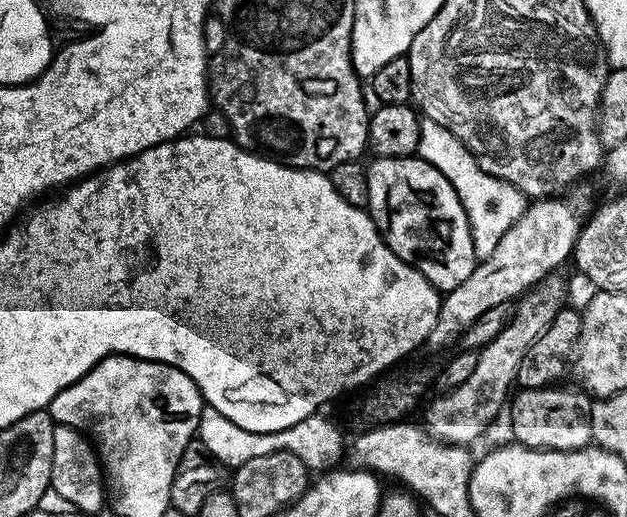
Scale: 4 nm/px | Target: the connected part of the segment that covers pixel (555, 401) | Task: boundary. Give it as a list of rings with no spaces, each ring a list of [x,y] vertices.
[[[554,384],[544,390],[518,389],[512,395],[507,410],[509,430],[513,433],[512,441],[518,446],[536,450],[578,450],[590,445],[594,438],[589,402],[590,395],[584,390],[568,390],[565,384]]]

